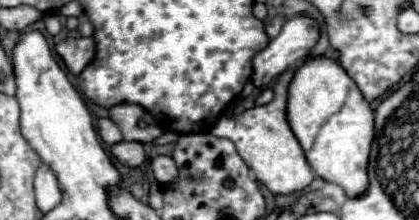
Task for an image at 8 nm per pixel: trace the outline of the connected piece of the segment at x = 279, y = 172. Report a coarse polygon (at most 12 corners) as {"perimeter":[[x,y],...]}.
{"perimeter":[[295,69],[271,103],[211,129],[235,143],[257,181],[275,195],[315,179],[287,121]]}

